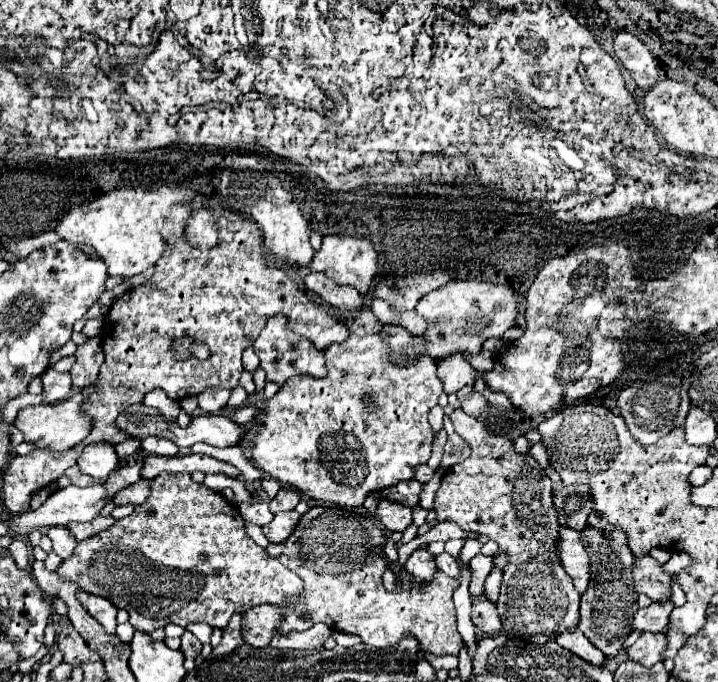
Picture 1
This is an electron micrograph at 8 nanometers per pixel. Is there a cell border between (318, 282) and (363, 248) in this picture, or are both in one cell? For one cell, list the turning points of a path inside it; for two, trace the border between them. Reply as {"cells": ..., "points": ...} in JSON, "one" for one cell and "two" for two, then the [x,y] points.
{"cells":"two","points":[[303,278],[311,272],[324,272],[338,285],[352,286],[363,296]]}

